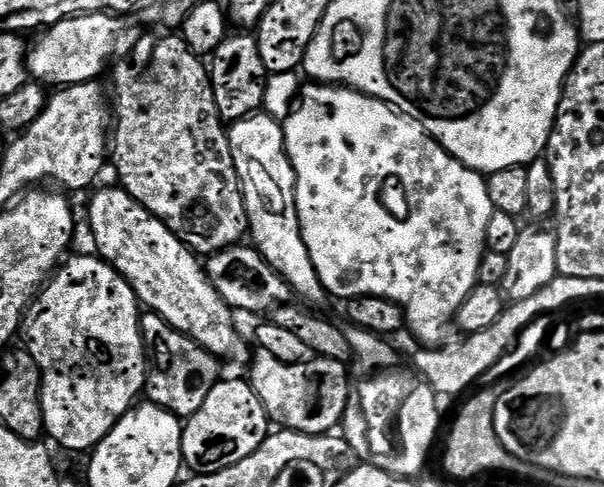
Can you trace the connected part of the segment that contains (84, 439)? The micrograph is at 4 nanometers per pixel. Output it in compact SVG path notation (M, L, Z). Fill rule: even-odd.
M95 254L74 255L59 264L58 270L27 308L26 349L40 370L40 404L47 438L52 438L68 451L88 453L141 398L150 367L146 362L144 334L140 331L142 304L134 289L109 263Z

